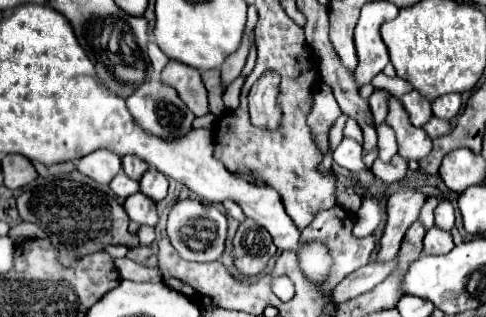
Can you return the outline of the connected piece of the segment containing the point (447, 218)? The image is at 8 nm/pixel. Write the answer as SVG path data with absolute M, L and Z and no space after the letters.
M444 200L444 202L440 202L436 206L434 224L438 228L442 228L442 230L452 230L452 226L454 226L454 208L452 208L452 204L448 200Z

